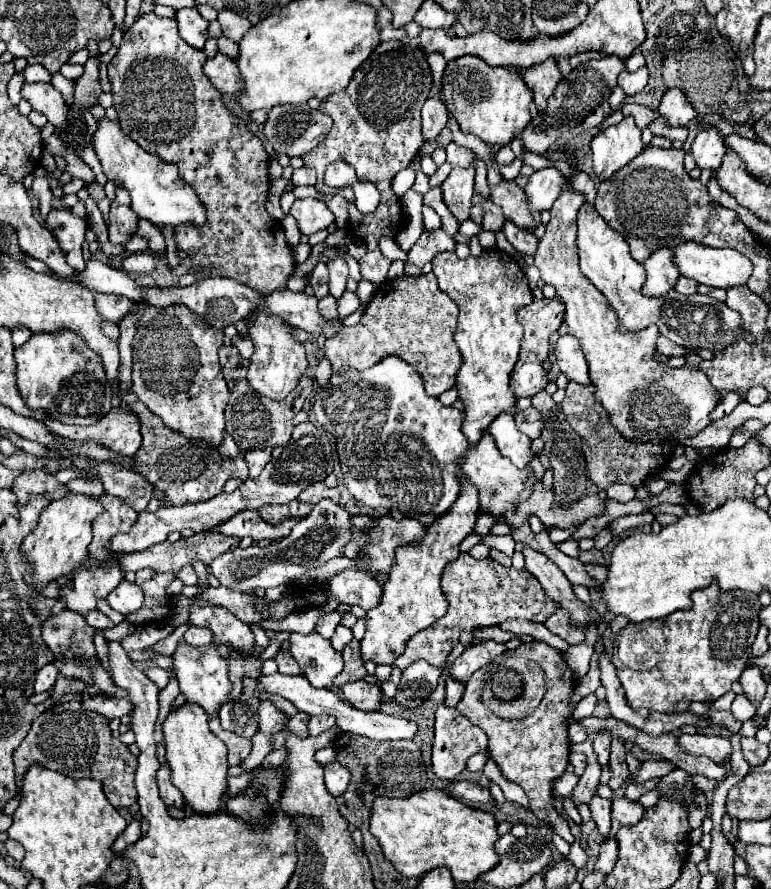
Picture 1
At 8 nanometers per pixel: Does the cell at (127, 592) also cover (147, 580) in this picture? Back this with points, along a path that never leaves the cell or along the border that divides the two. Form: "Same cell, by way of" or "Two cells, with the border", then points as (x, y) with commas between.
Two cells, with the border (126, 616), (130, 615), (131, 613), (136, 613), (143, 606), (144, 593), (143, 590), (136, 583)

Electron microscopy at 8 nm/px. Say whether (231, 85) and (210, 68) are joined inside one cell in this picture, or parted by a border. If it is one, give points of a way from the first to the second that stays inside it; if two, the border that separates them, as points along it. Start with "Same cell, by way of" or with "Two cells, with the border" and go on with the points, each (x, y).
Same cell, by way of (224, 74)

